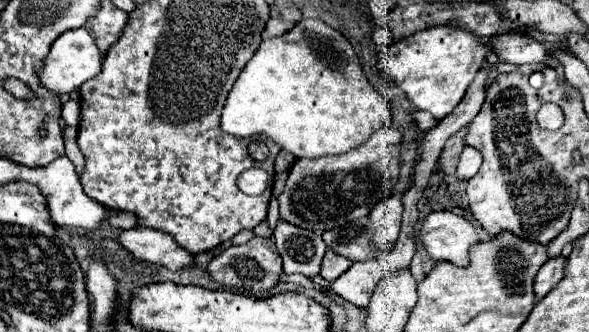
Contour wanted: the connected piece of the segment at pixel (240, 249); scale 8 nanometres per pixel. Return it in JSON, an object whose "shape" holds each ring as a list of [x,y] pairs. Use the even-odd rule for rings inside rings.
{"shape":[[[255,236],[247,244],[231,246],[227,250],[223,250],[219,256],[215,256],[213,260],[209,260],[207,272],[213,282],[221,284],[221,288],[235,290],[245,296],[261,298],[261,296],[265,296],[265,292],[275,288],[275,284],[281,280],[283,262],[281,262],[281,256],[279,256],[275,242],[271,238],[257,238]]]}

